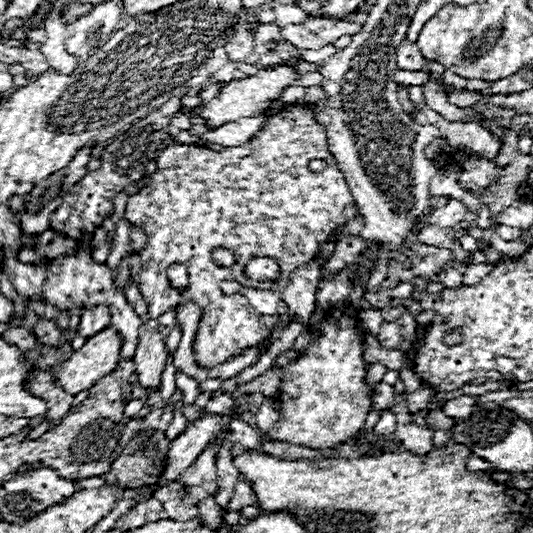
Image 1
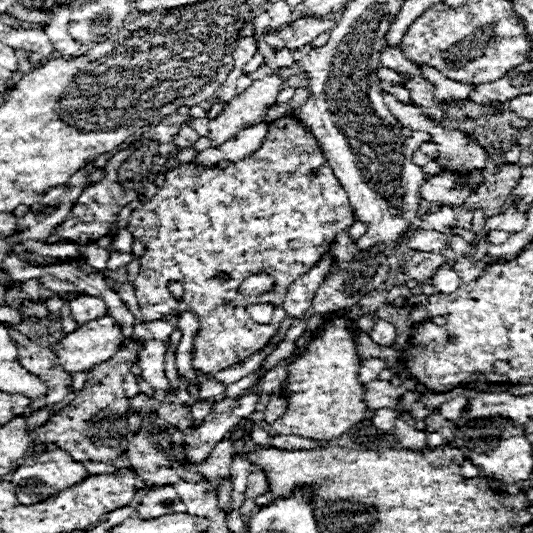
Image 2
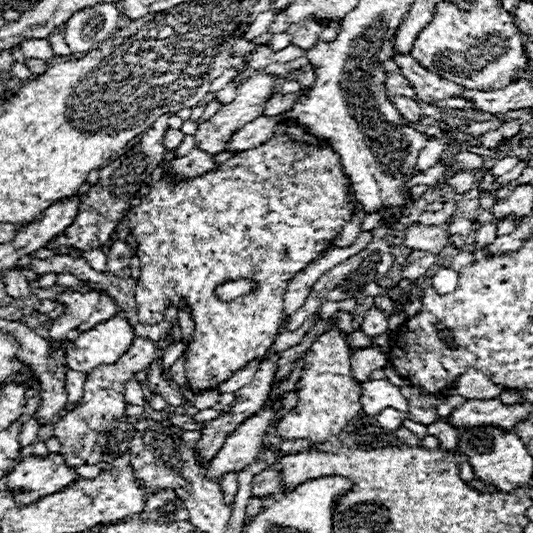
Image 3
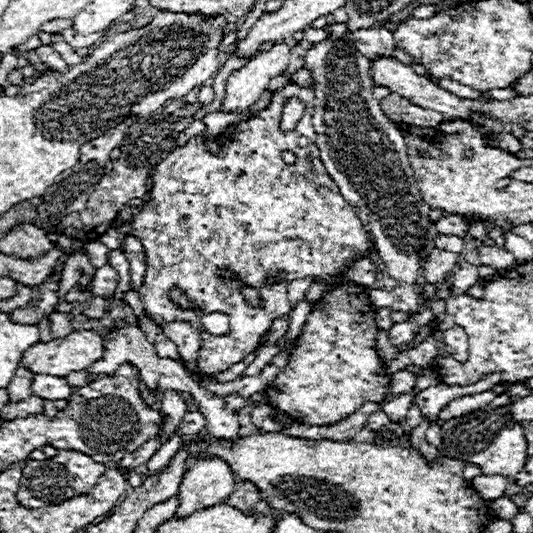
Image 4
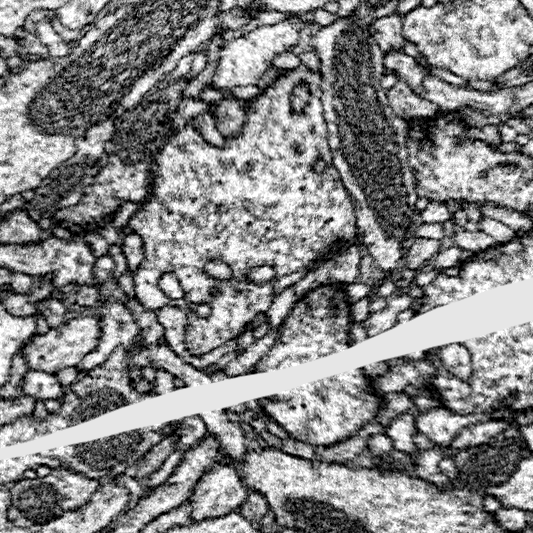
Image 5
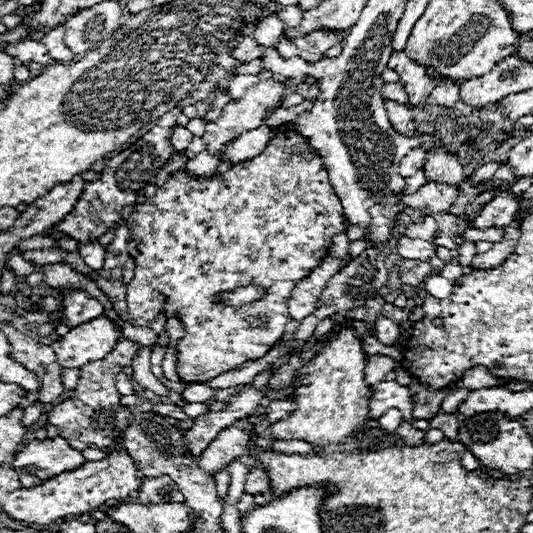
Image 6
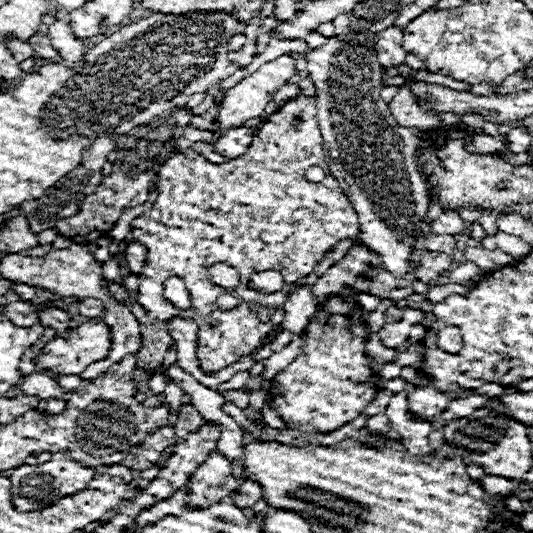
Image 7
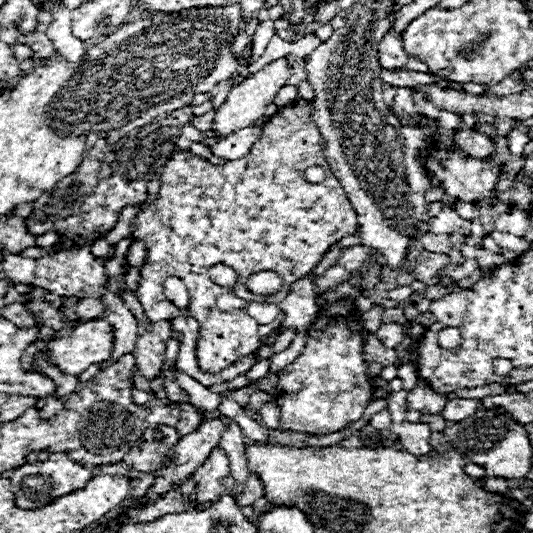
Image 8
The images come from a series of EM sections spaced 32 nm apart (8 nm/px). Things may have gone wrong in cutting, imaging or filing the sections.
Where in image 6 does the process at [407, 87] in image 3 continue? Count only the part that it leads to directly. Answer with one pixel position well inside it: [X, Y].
[389, 91]

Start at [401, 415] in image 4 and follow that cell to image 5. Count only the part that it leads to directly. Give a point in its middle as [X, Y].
[402, 432]

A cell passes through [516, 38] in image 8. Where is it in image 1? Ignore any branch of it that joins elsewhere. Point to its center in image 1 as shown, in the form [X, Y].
[489, 40]

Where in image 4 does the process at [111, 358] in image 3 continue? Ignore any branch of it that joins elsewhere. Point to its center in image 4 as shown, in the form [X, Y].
[56, 358]

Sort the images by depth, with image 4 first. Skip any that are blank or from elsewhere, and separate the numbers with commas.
4, 5, 7, 8, 1, 2, 6, 3

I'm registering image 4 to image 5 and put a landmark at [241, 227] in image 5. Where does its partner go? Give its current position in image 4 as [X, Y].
[242, 227]

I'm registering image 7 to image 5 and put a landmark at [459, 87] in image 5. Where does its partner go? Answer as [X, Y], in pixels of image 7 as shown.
[466, 93]

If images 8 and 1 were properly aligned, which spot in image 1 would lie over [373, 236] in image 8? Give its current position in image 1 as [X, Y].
[374, 228]

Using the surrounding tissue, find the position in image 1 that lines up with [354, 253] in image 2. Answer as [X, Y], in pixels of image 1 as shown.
[354, 246]

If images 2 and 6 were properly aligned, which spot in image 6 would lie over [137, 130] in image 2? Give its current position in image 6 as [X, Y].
[134, 130]

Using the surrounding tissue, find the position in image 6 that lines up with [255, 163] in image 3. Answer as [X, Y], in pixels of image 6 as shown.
[255, 174]

